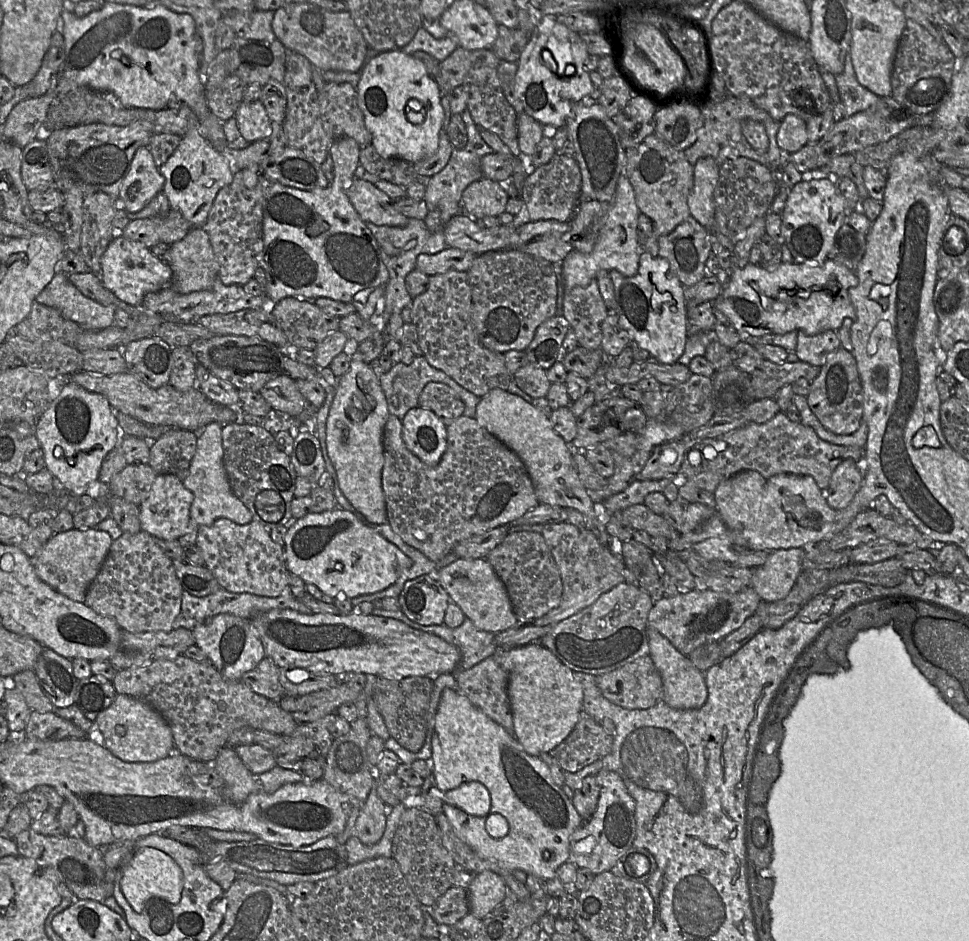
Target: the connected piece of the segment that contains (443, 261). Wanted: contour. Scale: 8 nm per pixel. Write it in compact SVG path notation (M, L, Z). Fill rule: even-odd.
M445 248L437 254L420 254L416 269L428 276L451 270L467 272L477 255L457 248Z

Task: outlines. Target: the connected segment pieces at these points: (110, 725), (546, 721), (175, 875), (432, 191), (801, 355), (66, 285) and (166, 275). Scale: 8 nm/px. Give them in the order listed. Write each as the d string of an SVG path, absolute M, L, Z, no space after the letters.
M117 694L113 703L97 719L104 746L125 762L154 762L175 752L172 731L162 717L146 701L125 694Z
M539 642L501 650L501 665L508 674L508 697L513 714L514 737L519 741L525 752L529 755L539 757L542 753L549 753L570 734L583 711L583 691L580 683L575 679L573 674L574 672L562 664L551 651L543 647Z
M139 847L123 867L120 888L127 902L137 913L141 913L150 900L167 903L170 908L180 898L180 872L167 853L152 847Z
M468 109L461 113L461 117L467 129L467 145L462 149L454 148L447 165L439 173L427 180L426 192L423 198L427 204L428 211L435 209L440 211L443 224L447 223L453 216L461 213L461 199L464 190L471 183L483 177L480 161L483 156L494 152L481 137Z
M826 330L816 335L798 331L797 347L793 355L799 361L822 367L829 356L840 347L838 332L835 330Z
M57 272L50 283L38 294L36 302L58 310L62 316L79 324L88 330L102 330L108 326L114 326L114 317L117 307L113 305L102 305L95 300L85 296L68 279L68 275Z
M117 232L101 260L101 281L120 300L134 306L141 306L144 297L169 287L173 272L169 264L155 256L145 244L127 239Z

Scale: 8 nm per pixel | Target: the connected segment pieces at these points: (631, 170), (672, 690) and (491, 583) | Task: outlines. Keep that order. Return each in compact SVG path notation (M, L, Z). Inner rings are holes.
M656 133L647 136L639 145L625 150L624 174L633 186L640 213L648 216L654 225L653 233L642 248L657 257L659 239L671 233L691 215L688 196L693 188L694 166L689 163L684 151L675 149Z
M648 629L647 637L649 642L649 656L657 668L663 683L663 702L668 706L689 710L698 709L704 705L708 697L704 672L698 670L686 655L680 653L669 642L654 629Z
M459 558L441 568L434 576L448 593L450 600L461 608L477 628L499 633L516 625L517 618L507 589L485 558Z

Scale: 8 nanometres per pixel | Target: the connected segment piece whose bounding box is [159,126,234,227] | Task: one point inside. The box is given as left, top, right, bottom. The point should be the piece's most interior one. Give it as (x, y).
(195, 172)

